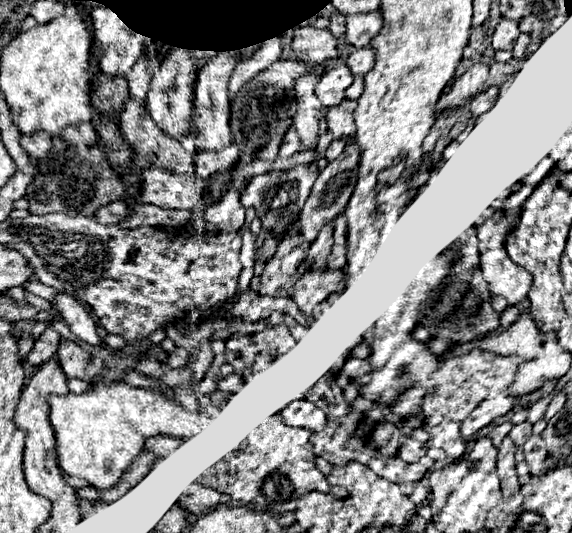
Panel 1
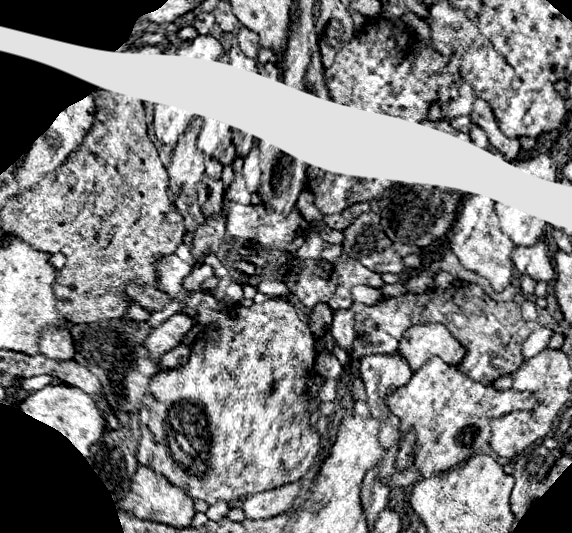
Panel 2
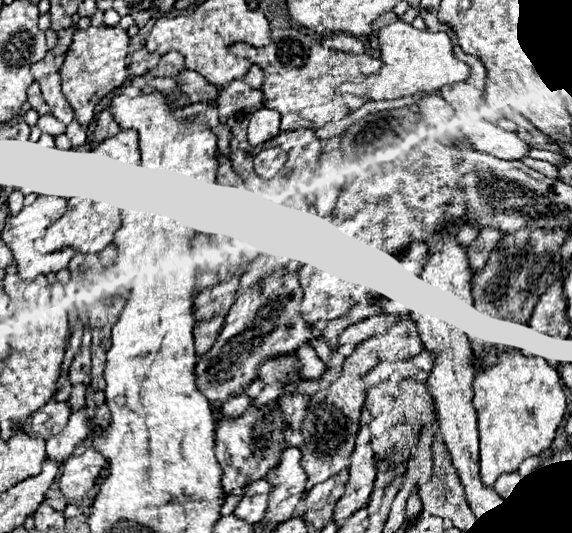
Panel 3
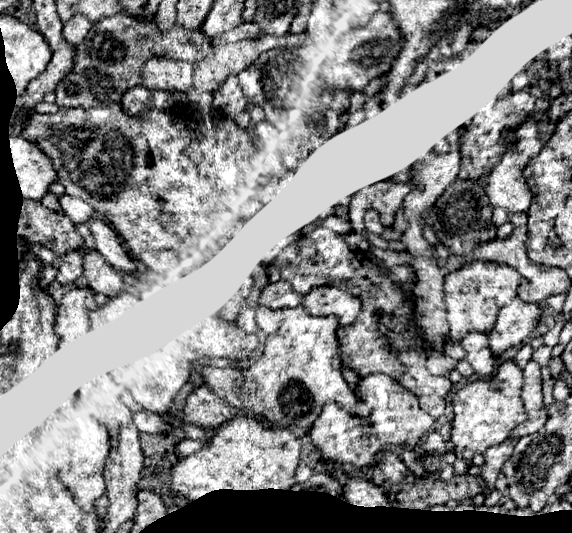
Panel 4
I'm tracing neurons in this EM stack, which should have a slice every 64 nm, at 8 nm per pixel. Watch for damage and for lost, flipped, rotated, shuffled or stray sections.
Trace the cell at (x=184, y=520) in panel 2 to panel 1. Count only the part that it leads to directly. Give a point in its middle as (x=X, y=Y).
(x=4, y=270)

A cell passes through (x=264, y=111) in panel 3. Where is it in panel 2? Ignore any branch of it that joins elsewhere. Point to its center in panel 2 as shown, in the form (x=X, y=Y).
(x=419, y=343)

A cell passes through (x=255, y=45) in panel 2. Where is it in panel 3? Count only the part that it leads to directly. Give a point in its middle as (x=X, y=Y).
(x=230, y=530)

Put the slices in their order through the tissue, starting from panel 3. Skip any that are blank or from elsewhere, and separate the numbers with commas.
3, 1, 4, 2

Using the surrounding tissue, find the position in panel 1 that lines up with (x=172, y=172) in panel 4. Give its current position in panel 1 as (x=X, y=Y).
(x=152, y=267)

